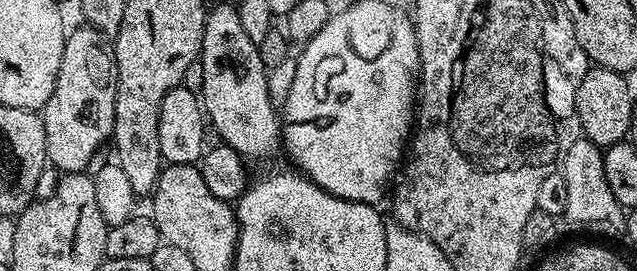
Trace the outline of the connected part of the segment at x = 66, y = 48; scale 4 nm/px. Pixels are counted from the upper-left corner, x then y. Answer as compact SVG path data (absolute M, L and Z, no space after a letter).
M80 26L66 34L55 89L40 112L45 126L45 154L61 173L84 172L97 150L110 142L115 125L117 65L113 62L113 52L100 31Z

